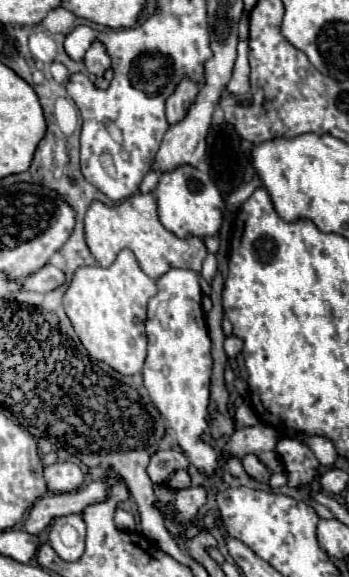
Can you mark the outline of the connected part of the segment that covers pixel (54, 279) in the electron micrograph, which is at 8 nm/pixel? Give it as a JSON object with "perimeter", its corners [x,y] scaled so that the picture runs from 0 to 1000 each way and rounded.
{"perimeter":[[[126,461],[109,471],[97,471],[86,482],[69,485],[69,503],[86,506],[149,506],[155,499],[178,496],[189,489],[189,478],[160,461]]]}

